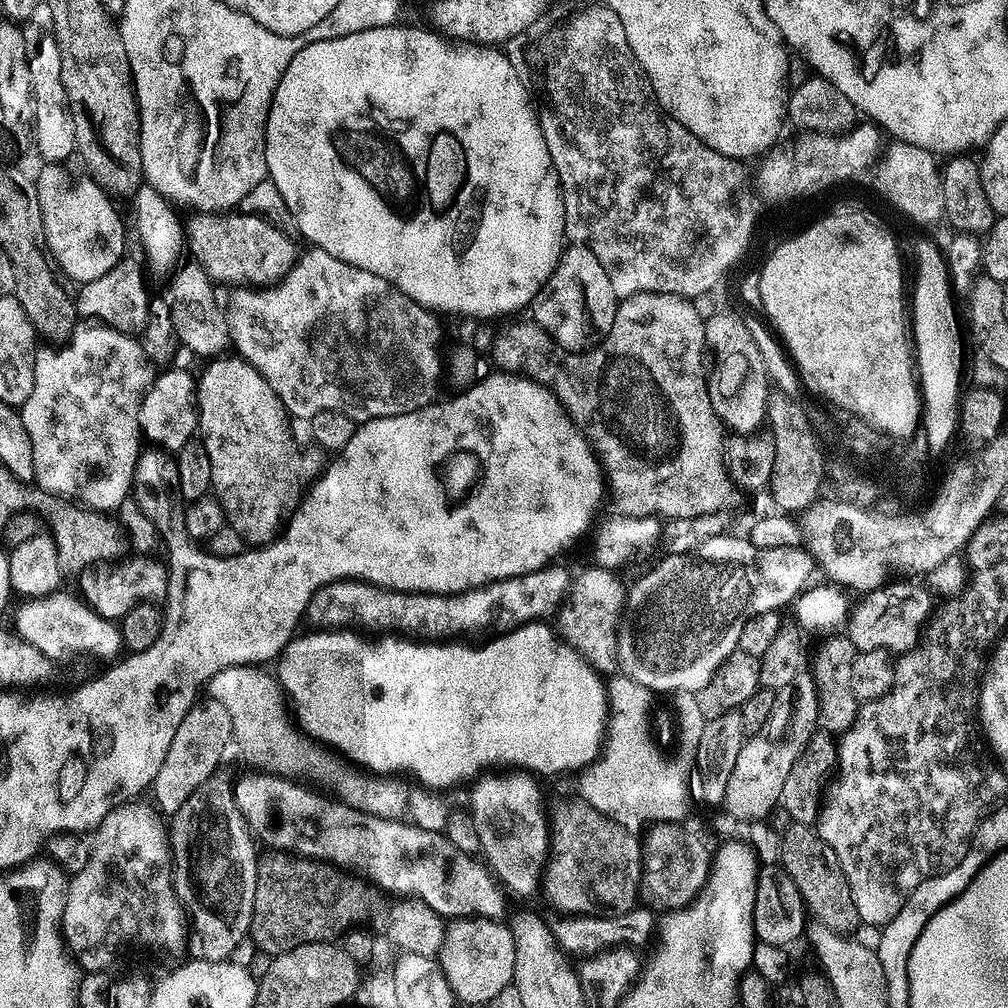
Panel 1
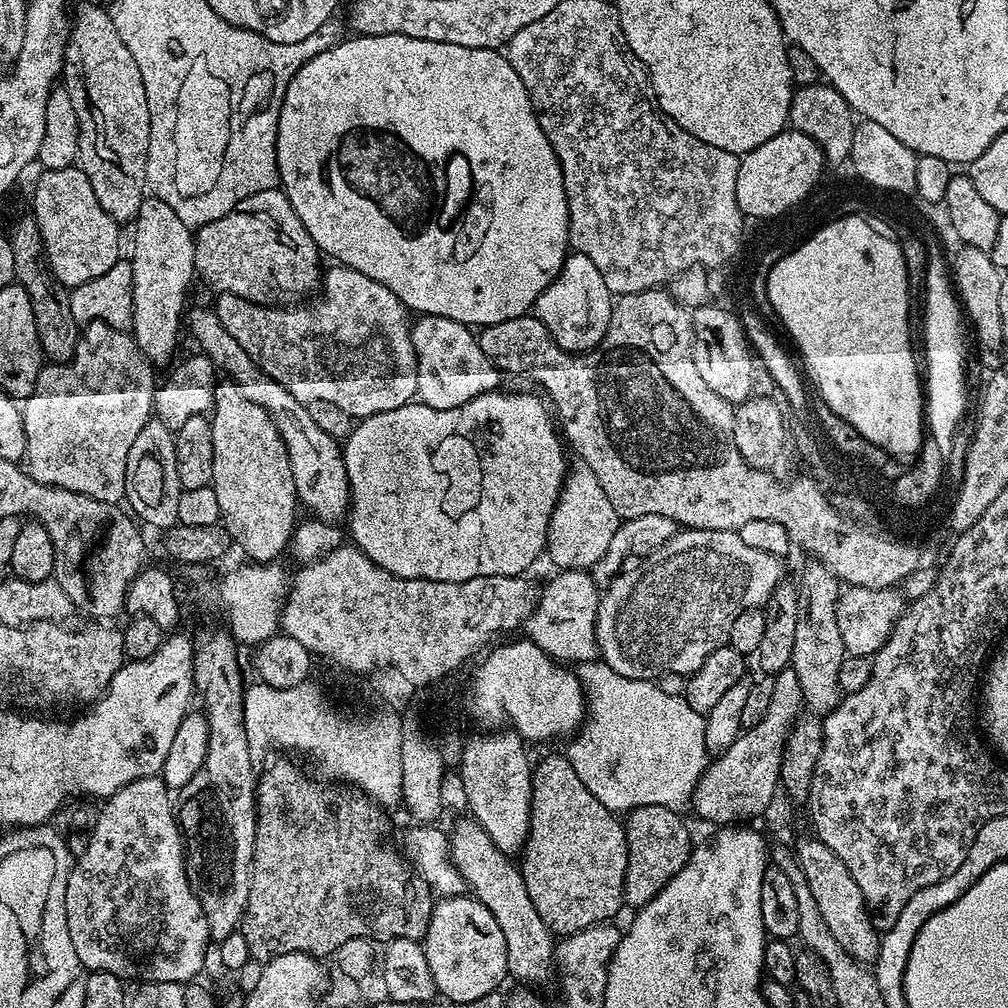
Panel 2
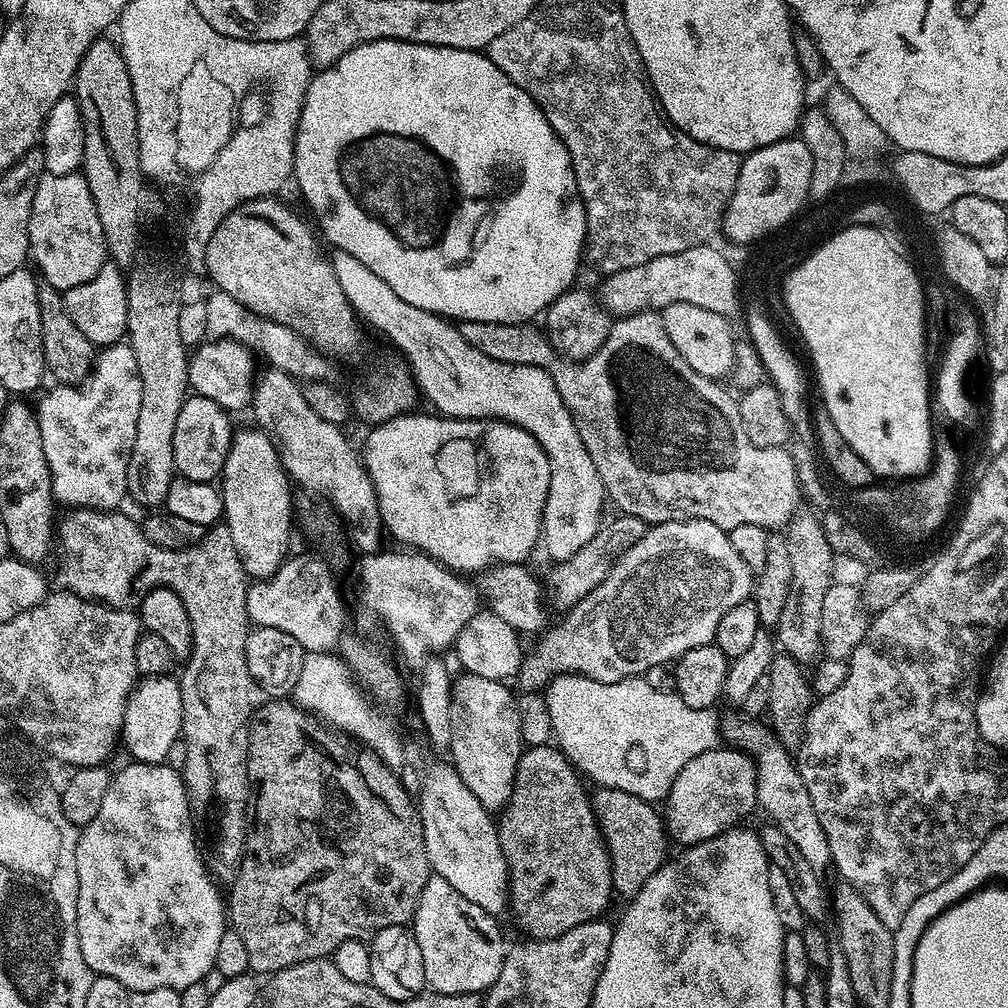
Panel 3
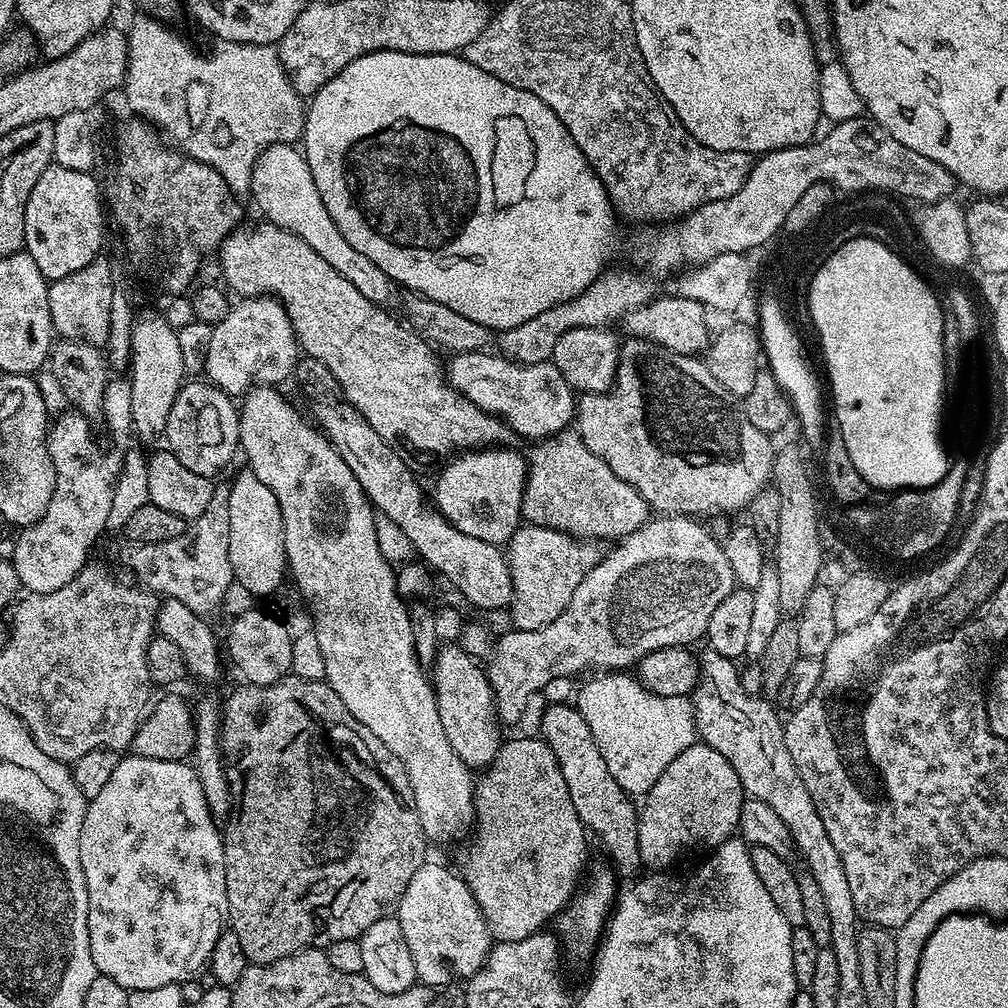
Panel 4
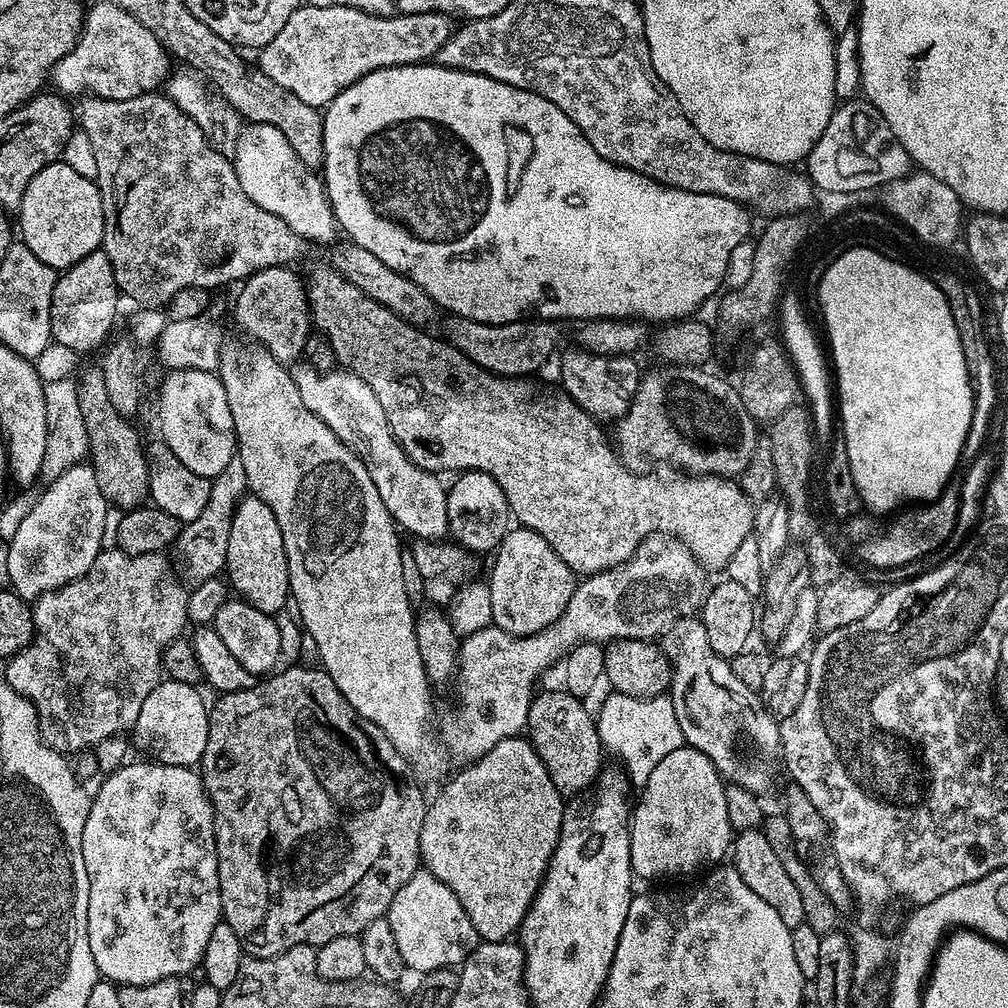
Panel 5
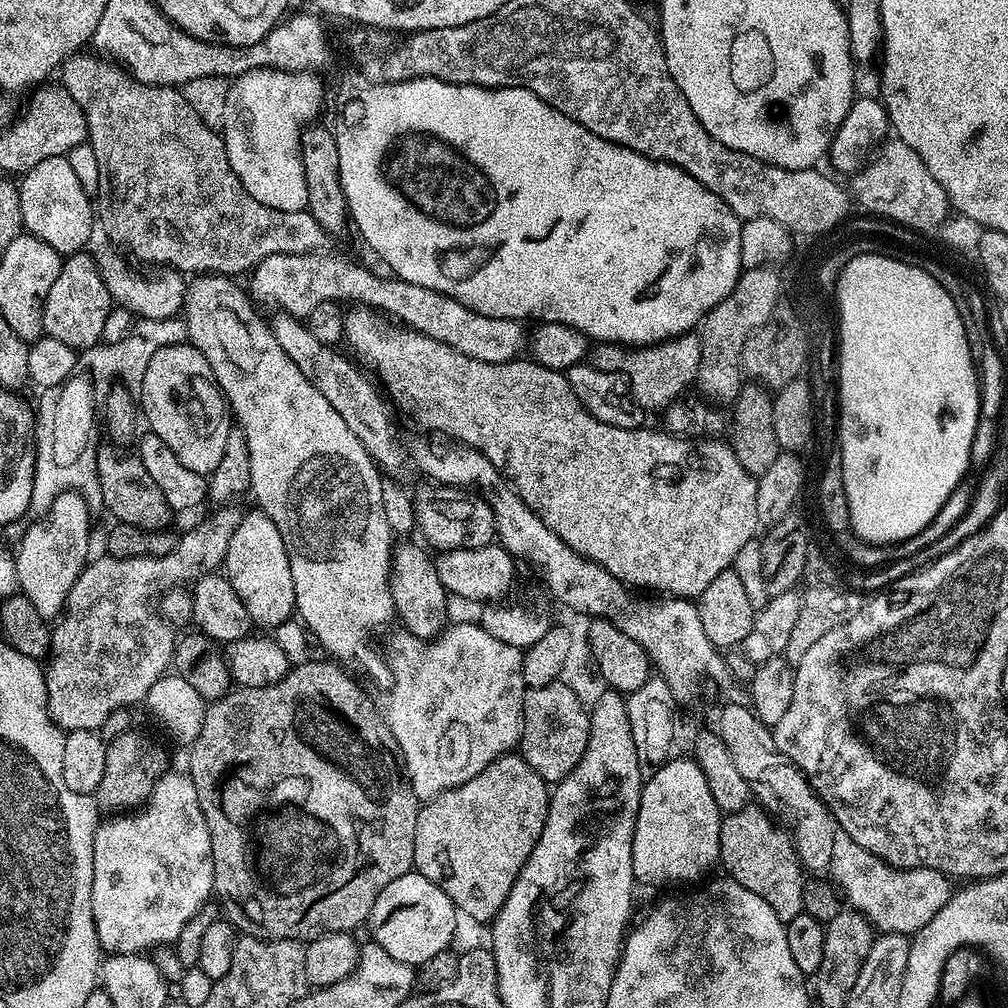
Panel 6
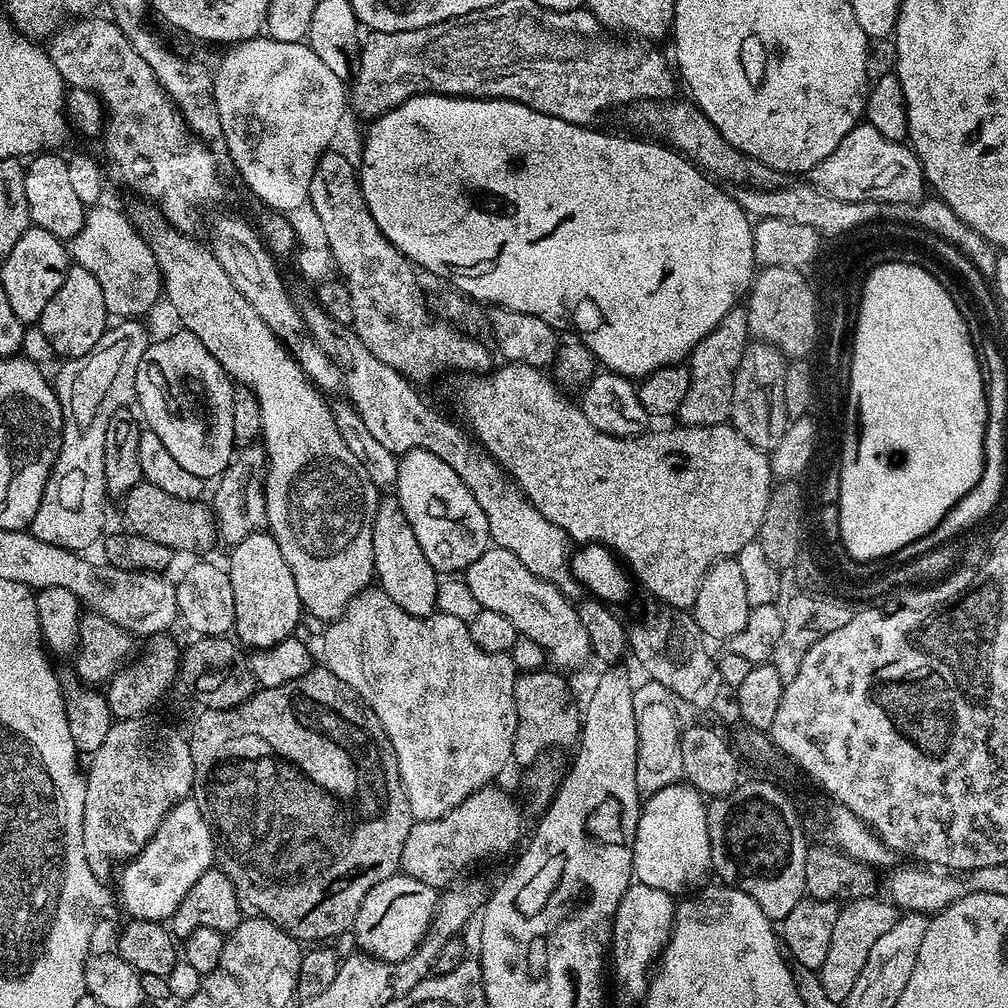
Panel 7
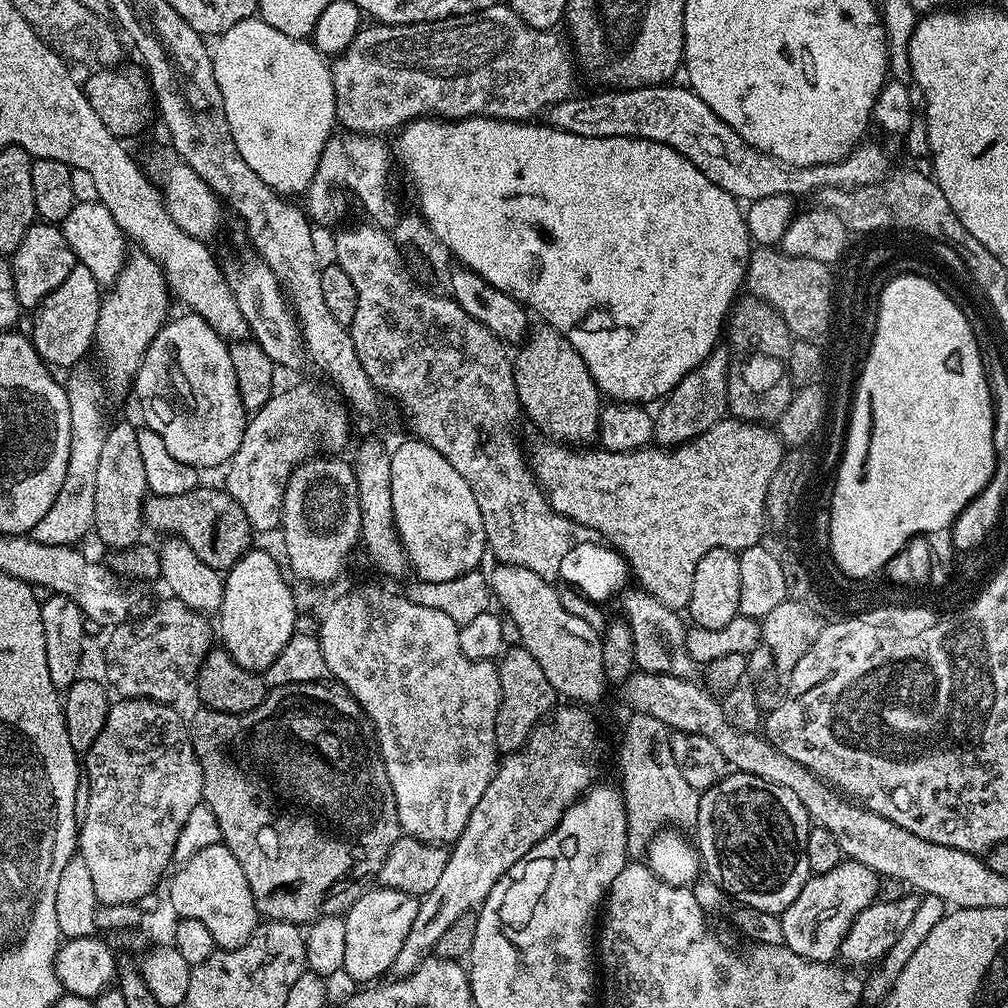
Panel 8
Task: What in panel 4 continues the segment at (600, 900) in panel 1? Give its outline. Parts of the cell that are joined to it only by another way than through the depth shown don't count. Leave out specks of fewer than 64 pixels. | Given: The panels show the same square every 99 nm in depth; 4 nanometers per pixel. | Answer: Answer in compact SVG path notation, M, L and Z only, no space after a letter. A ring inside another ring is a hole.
M520 736L517 740L505 739L500 745L498 754L481 775L485 776L481 780L479 777L474 784L474 799L476 801L474 835L476 834L476 837L473 838L472 845L469 846L468 853L464 856L462 875L470 894L474 894L474 902L478 902L478 906L482 910L484 921L488 923L488 930L492 934L493 941L502 944L522 942L522 938L530 938L535 932L541 931L547 925L544 924L547 920L549 922L555 921L581 887L582 877L586 872L584 863L588 860L588 840L590 841L590 836L583 822L578 818L578 810L574 810L574 802L570 802L570 790L566 790L566 778L562 778L562 770L558 770L558 758L554 758L554 750L550 750L550 746L543 738L533 736Z

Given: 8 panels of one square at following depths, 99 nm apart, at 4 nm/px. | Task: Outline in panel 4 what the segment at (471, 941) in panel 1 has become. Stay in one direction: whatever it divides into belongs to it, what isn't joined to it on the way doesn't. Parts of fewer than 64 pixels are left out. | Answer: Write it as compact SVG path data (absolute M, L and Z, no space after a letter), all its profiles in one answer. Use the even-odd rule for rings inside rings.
M425 862L414 870L414 878L410 878L410 886L406 886L394 915L402 926L406 946L410 946L417 981L433 990L467 982L479 974L494 944L488 923L463 875L451 872L444 864Z

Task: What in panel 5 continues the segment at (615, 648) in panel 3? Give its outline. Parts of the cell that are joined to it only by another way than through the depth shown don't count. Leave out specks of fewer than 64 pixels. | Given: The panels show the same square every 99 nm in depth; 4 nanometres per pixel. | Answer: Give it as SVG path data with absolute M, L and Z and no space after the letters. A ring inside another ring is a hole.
M653 534L647 536L647 538L640 543L638 550L626 562L622 562L610 570L596 572L593 576L583 577L583 579L577 583L573 596L570 598L569 604L566 605L564 610L562 610L561 616L557 618L552 625L543 629L540 633L530 634L526 637L514 637L508 633L504 633L500 628L491 626L486 629L478 630L477 633L463 637L460 641L460 659L454 677L454 685L456 684L456 709L454 709L453 712L441 722L441 724L440 721L438 724L438 736L442 741L443 747L446 749L447 755L451 757L451 759L453 756L456 760L464 760L460 762L471 762L477 760L482 754L489 752L494 746L498 746L498 742L502 742L502 738L521 735L521 733L523 733L528 727L528 711L532 705L534 689L537 687L541 676L545 670L549 668L549 665L558 663L558 661L568 655L572 649L578 647L581 641L586 643L596 643L603 646L611 644L613 640L655 641L657 638L663 637L665 632L669 632L669 630L680 620L695 617L700 609L704 607L704 600L708 597L709 587L709 573L699 562L697 562L694 558L694 554L690 554L690 550L682 543L682 541L676 540L672 536Z

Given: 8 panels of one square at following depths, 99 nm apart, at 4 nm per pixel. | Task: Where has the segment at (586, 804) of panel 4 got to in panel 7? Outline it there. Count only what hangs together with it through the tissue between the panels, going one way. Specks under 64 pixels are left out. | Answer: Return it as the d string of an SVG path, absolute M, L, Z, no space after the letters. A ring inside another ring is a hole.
M521 671L514 686L516 729L512 743L512 760L524 764L523 766L537 763L551 748L571 749L580 739L581 705L576 705L576 700L572 697L567 682L560 677L563 675L559 671L546 671Z

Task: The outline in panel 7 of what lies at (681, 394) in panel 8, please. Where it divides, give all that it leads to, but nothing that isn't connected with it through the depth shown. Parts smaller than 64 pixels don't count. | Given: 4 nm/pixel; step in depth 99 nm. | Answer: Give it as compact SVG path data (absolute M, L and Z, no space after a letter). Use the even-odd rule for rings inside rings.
M740 306L729 310L722 322L718 322L718 326L714 326L714 330L710 330L710 334L702 338L702 342L698 342L698 346L692 351L688 368L690 390L686 390L686 398L682 398L682 406L678 413L681 425L701 428L729 423L734 398L734 374L749 343L747 314Z

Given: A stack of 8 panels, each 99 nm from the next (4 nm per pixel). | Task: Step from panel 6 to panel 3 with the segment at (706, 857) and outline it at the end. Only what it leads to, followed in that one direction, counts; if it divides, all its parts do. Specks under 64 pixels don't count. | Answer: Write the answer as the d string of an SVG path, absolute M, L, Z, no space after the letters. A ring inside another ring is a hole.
M717 746L706 754L698 754L698 758L690 758L686 766L674 778L674 786L668 791L666 805L662 815L666 821L668 835L680 846L701 844L726 830L737 827L752 811L757 811L756 803L756 761L746 752L731 746Z

